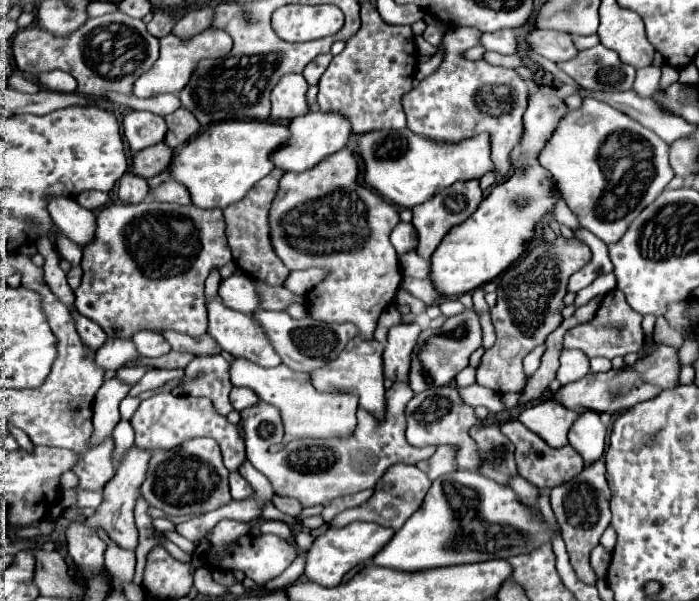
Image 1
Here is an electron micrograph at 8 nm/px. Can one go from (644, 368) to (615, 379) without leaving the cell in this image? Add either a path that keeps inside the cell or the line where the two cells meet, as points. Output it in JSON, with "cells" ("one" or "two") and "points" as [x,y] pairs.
{"cells":"one","points":[[630,379]]}

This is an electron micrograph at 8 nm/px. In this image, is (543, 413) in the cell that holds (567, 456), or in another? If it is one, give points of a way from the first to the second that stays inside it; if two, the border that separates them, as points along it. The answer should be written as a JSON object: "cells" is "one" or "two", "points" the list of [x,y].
{"cells":"two","points":[[518,419],[527,429],[534,431],[541,439],[544,439],[545,443],[549,444],[549,447],[559,448],[569,444]]}

